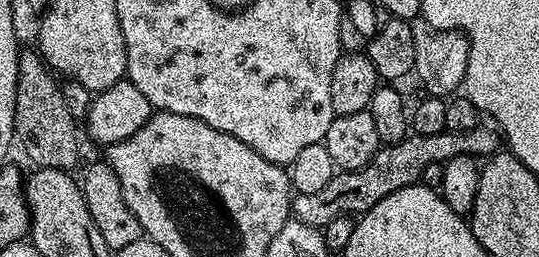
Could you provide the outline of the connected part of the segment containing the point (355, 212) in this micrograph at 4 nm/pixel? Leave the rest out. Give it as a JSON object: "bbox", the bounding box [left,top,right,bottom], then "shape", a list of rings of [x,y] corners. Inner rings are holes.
{"bbox":[291,124,499,228],"shape":[[[478,124],[475,129],[468,130],[462,134],[443,133],[435,136],[423,136],[422,134],[410,133],[401,142],[390,142],[382,145],[377,151],[377,155],[370,160],[363,168],[358,170],[342,170],[333,175],[333,178],[325,185],[320,192],[310,194],[294,193],[291,198],[291,214],[294,219],[308,226],[324,228],[331,224],[331,220],[342,216],[360,216],[366,214],[379,200],[391,196],[391,192],[399,192],[408,186],[416,186],[421,182],[423,168],[430,164],[444,164],[455,156],[472,154],[474,156],[492,156],[499,150],[499,134],[496,129],[488,130],[485,124]]]}

